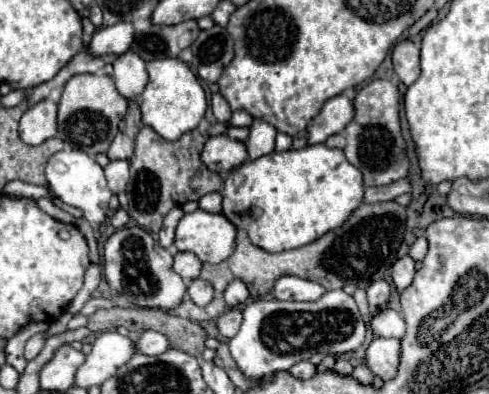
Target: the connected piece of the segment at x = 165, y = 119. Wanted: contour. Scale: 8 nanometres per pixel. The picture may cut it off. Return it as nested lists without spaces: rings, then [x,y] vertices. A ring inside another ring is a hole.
[[[167,57],[149,61],[147,73],[149,73],[149,83],[139,97],[143,125],[153,127],[167,141],[175,141],[183,133],[195,129],[207,111],[207,97],[191,67],[181,59]]]

